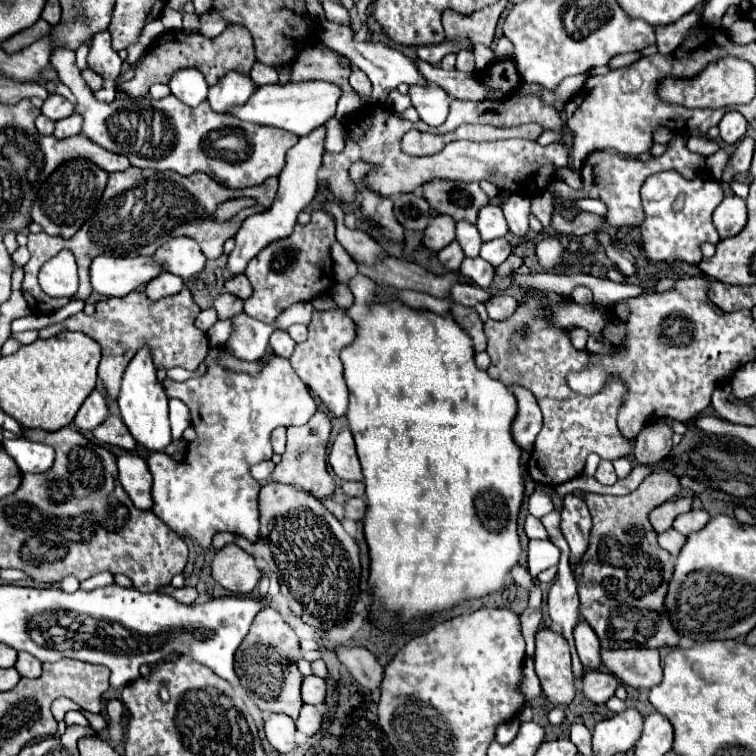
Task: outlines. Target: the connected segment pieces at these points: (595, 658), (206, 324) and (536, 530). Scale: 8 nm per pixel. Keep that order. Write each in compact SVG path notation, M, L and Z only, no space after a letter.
M580 622L574 630L574 640L576 640L576 650L584 668L596 670L602 664L598 636L592 632L592 628L586 622Z
M208 308L208 310L202 310L202 312L196 316L196 322L194 322L194 324L196 324L200 330L206 332L216 320L218 320L218 318L216 318L216 310L214 310L214 308Z
M528 516L526 518L526 524L524 524L524 530L526 530L526 536L530 540L546 540L548 534L546 534L546 528L542 526L542 522L534 516Z

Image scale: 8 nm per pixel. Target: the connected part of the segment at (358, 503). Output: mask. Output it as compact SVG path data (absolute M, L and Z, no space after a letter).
M350 498L344 504L344 512L346 512L346 520L362 520L366 512L366 498Z

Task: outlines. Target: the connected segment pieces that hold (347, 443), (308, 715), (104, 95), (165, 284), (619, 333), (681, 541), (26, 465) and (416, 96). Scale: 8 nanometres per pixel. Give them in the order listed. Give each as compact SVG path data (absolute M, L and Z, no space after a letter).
M344 428L330 448L330 466L342 480L362 480L362 468L356 456L354 438L348 428Z
M304 704L300 710L300 718L296 720L296 726L300 732L304 732L306 736L314 736L322 730L322 714L316 706Z
M104 80L104 86L102 86L98 92L94 92L94 96L96 96L98 100L102 100L102 102L112 102L114 96L116 96L116 82Z
M164 272L164 274L160 274L158 278L150 280L150 282L146 284L144 292L146 292L146 296L148 296L150 300L160 300L160 298L178 294L182 288L184 288L184 280L182 280L180 276L174 276L174 274L170 274L170 272Z
M609 321L602 330L602 335L617 347L622 346L625 336L625 324L622 322L614 324Z
M670 528L670 530L666 530L664 534L658 536L658 544L664 550L668 550L672 556L678 556L680 550L682 550L682 546L686 544L686 536L680 534L680 532L674 532L674 528Z
M14 438L14 440L4 440L2 442L6 452L16 460L18 468L26 474L40 474L46 472L54 464L54 450L46 444L40 442L30 442L24 438Z
M426 84L426 86L410 86L408 92L412 106L416 108L418 116L430 124L430 126L440 126L446 116L448 116L448 106L450 106L450 96L444 92L444 88Z

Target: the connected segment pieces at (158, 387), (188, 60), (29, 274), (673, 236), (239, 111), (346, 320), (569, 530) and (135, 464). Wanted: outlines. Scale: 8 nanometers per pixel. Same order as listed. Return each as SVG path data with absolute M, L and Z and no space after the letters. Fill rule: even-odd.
M140 348L126 366L118 394L118 406L122 420L128 426L130 434L136 438L136 442L156 452L160 452L170 444L172 438L170 438L170 420L168 420L168 398L164 394L162 384L156 378L156 366L148 348Z
M230 24L220 36L216 38L206 38L202 34L186 34L184 30L168 30L162 36L158 36L154 40L154 44L146 50L146 56L136 64L136 72L134 78L118 84L118 90L126 92L128 96L146 96L148 88L156 82L160 84L168 84L170 76L180 70L180 68L188 68L188 66L196 66L202 70L206 82L210 86L214 86L226 72L230 70L238 70L248 74L250 68L254 66L254 44L252 44L252 34L248 32L248 28L238 26L238 24Z
M130 166L124 172L114 172L108 176L106 190L100 198L100 204L94 212L94 216L70 238L64 240L60 236L48 236L44 232L40 234L28 234L28 250L30 250L30 262L24 266L24 282L22 282L22 294L32 308L34 314L52 314L54 310L62 308L66 298L52 298L42 292L38 286L38 270L46 260L56 256L60 250L70 250L76 258L78 272L80 272L80 288L76 298L88 298L92 292L90 286L90 262L108 252L120 252L122 256L152 256L170 236L188 236L194 238L204 256L214 260L222 254L222 246L228 238L236 236L242 222L258 212L266 212L272 206L272 200L278 190L278 178L268 178L264 184L244 190L228 190L220 186L210 176L196 172L190 176L180 176L176 172L154 172L154 170L140 170ZM234 198L254 198L256 204L240 210L236 216L224 222L216 222L216 206L234 200Z
M704 168L692 180L686 180L680 172L668 170L650 176L642 186L642 206L646 224L646 256L652 262L676 258L690 264L698 264L702 260L700 246L704 242L718 244L720 236L714 228L712 214L714 208L722 202L724 192L720 182L712 180L710 172Z
M308 80L308 82L286 82L286 84L266 84L260 86L248 100L248 104L242 104L240 108L232 108L232 116L254 122L254 124L268 124L276 126L288 132L294 132L296 136L306 136L318 126L324 126L330 118L336 114L336 102L342 96L342 88L338 84L320 82L320 80Z
M332 308L332 310L314 310L312 320L308 324L308 340L302 344L296 344L296 350L290 358L292 368L302 378L302 382L328 406L332 416L344 416L348 408L348 388L342 376L342 362L340 362L340 350L350 344L356 336L352 318L346 314L344 308Z
M566 494L564 496L564 510L562 510L562 534L568 540L570 546L570 566L572 570L582 560L586 548L588 548L588 534L592 528L590 512L584 502L584 494Z
M126 452L118 458L120 482L136 508L152 508L152 474L142 456Z

